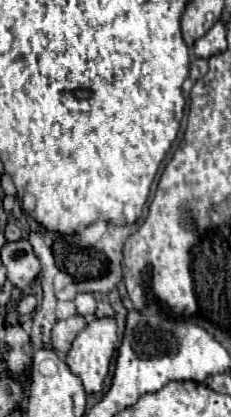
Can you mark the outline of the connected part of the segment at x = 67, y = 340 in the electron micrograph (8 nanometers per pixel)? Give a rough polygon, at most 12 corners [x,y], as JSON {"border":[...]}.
{"border":[[81,315],[53,325],[53,349],[67,355],[71,343],[87,325]]}

